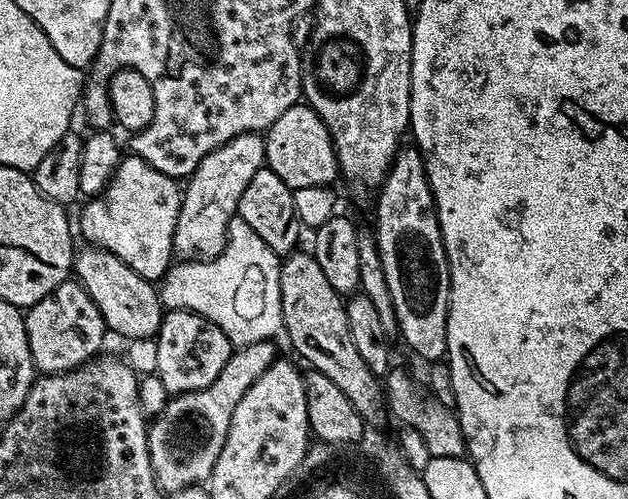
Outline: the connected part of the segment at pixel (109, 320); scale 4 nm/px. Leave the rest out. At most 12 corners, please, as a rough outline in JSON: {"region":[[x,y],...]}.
{"region":[[89,244],[73,273],[111,335],[153,339],[159,287]]}

